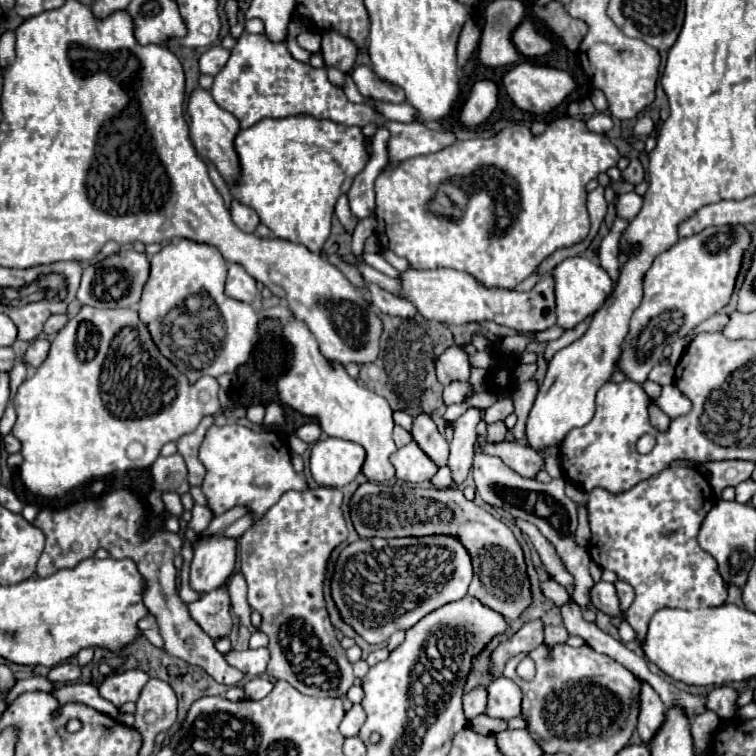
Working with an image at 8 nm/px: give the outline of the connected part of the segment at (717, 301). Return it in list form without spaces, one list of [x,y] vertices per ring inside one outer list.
[[[716,226],[698,232],[696,236],[682,238],[668,250],[664,250],[652,262],[652,268],[644,276],[644,298],[642,304],[634,310],[630,320],[630,332],[624,338],[622,354],[616,362],[616,368],[632,382],[642,384],[648,378],[648,372],[660,362],[662,350],[666,344],[676,340],[678,336],[686,336],[694,326],[722,310],[734,292],[734,284],[742,266],[742,254],[750,246],[750,234],[744,226]]]

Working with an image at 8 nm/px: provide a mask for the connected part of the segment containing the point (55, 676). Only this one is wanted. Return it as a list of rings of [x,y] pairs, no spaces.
[[[58,664],[54,666],[48,676],[46,676],[50,682],[60,682],[60,684],[66,684],[66,682],[74,682],[80,678],[80,666],[76,664]]]

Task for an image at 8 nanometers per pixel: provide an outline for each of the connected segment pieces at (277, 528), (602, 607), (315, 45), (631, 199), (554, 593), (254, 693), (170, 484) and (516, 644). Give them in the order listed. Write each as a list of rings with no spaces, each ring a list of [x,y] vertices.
[[[320,486],[306,492],[288,490],[278,500],[278,504],[274,504],[240,538],[240,558],[242,558],[242,574],[248,584],[248,604],[252,606],[252,610],[258,610],[262,614],[260,630],[270,638],[268,648],[272,652],[272,658],[268,662],[266,674],[274,680],[286,680],[302,694],[320,696],[320,698],[346,696],[346,692],[354,684],[352,664],[346,658],[346,650],[336,640],[336,632],[330,624],[322,598],[326,562],[330,558],[330,552],[338,544],[342,544],[348,536],[340,506],[342,506],[342,492],[338,488]]]
[[[596,582],[590,588],[590,602],[604,614],[608,616],[618,616],[620,614],[620,606],[618,606],[618,596],[614,590],[614,584],[608,582]]]
[[[304,32],[299,34],[296,40],[304,50],[308,50],[312,54],[316,54],[320,50],[320,34],[318,32]]]
[[[636,192],[622,194],[620,202],[618,202],[618,216],[632,220],[640,212],[640,208],[642,208],[642,196],[638,196]]]
[[[546,580],[546,582],[542,582],[542,584],[540,584],[540,590],[542,590],[542,594],[544,594],[546,598],[550,598],[556,606],[562,606],[562,604],[568,602],[568,594],[566,594],[566,590],[564,590],[560,584],[556,584],[554,580]]]
[[[256,676],[244,684],[246,698],[250,698],[250,700],[262,700],[264,696],[268,696],[268,692],[272,688],[274,688],[274,684],[266,676]]]
[[[172,454],[166,458],[158,458],[152,468],[152,478],[154,478],[154,488],[160,492],[176,492],[184,494],[188,492],[190,484],[186,480],[186,464],[180,454]]]
[[[540,618],[536,620],[528,620],[520,626],[520,630],[516,630],[506,642],[502,642],[500,646],[496,646],[490,654],[490,676],[492,678],[500,678],[502,676],[502,670],[504,670],[504,664],[524,652],[524,650],[534,650],[538,644],[542,644],[544,640],[544,624]]]

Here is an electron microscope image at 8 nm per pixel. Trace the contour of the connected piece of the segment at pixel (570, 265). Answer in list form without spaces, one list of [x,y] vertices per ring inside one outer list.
[[[574,256],[574,258],[560,262],[554,268],[554,280],[556,280],[556,316],[558,316],[558,326],[562,326],[564,330],[574,328],[588,314],[602,308],[604,300],[612,292],[610,276],[596,262],[584,256]]]

